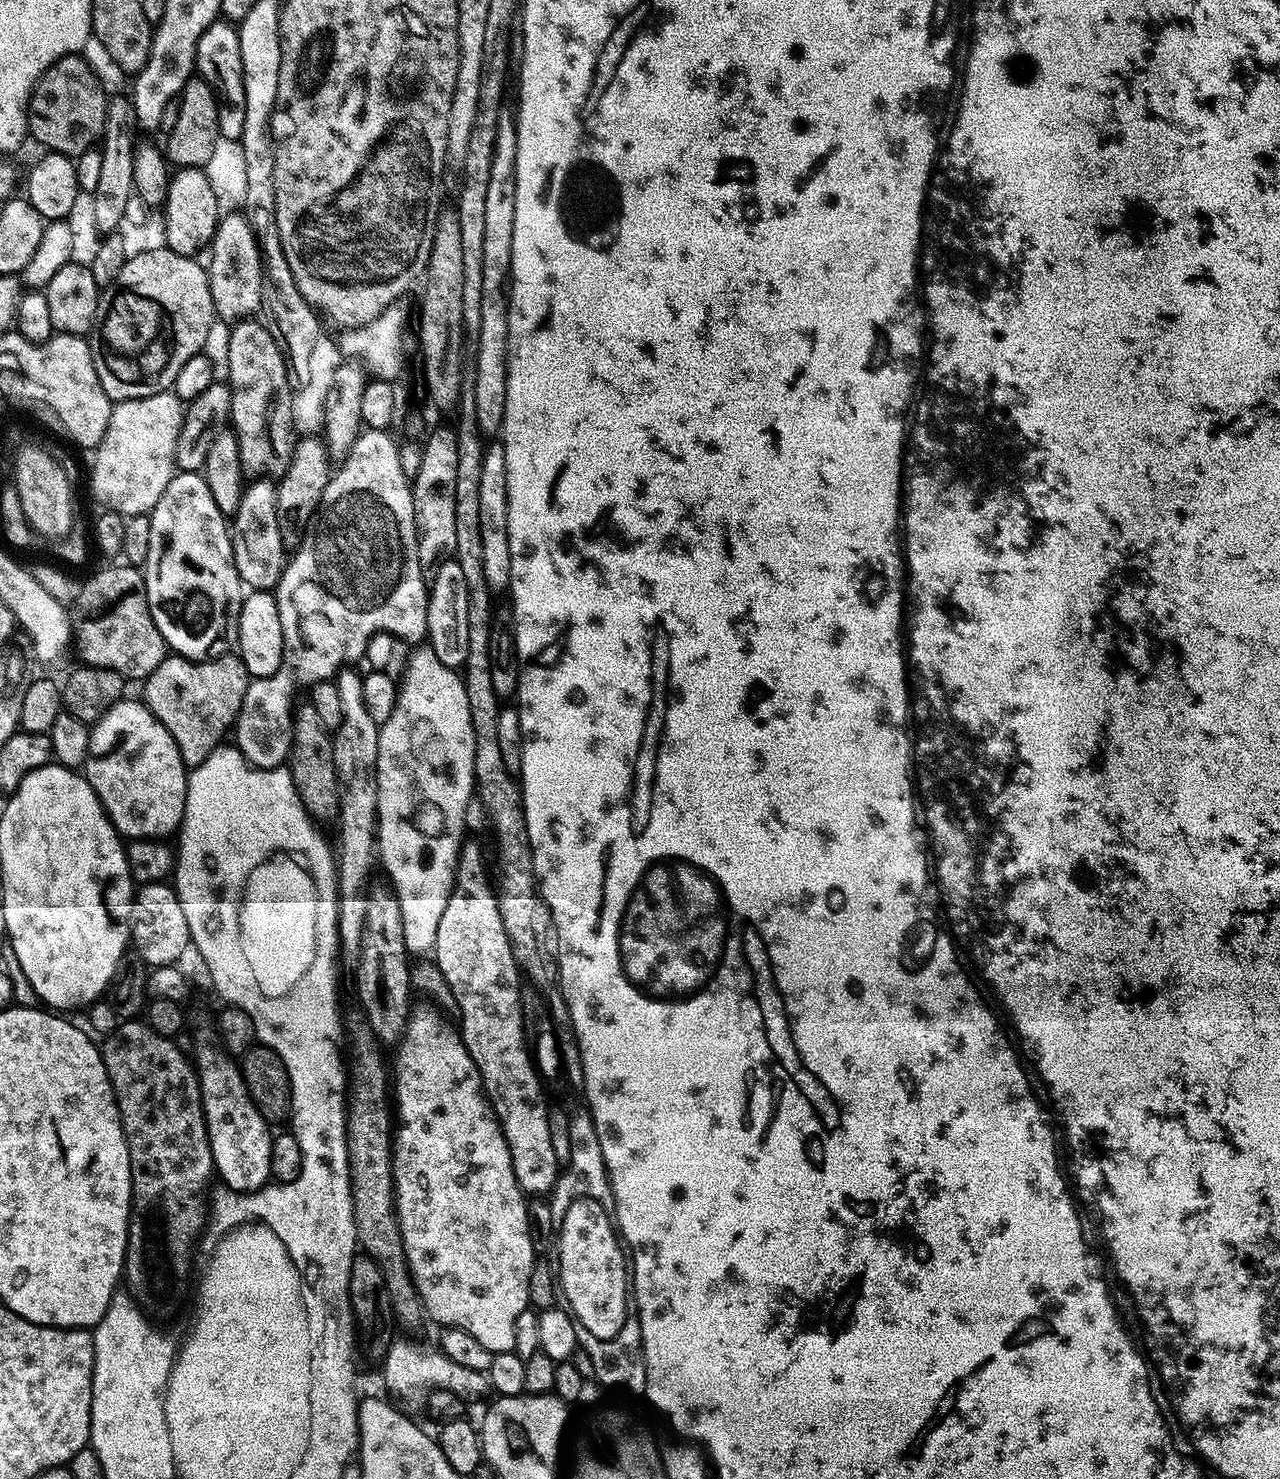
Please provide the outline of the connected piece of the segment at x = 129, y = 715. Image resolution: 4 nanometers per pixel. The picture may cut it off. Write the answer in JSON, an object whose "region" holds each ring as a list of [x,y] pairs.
{"region":[[[123,698],[117,701],[91,725],[90,750],[82,775],[90,782],[94,794],[98,794],[110,822],[121,837],[129,841],[168,838],[171,832],[173,835],[179,829],[180,820],[184,817],[188,772],[174,738],[170,738],[170,730],[154,718],[147,704],[136,700]]]}

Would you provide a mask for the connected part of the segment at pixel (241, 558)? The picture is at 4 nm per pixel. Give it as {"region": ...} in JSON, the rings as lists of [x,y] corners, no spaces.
{"region":[[[268,478],[251,481],[244,489],[242,502],[230,524],[235,568],[241,583],[249,589],[271,591],[280,580],[286,563],[282,528],[277,514],[276,484]]]}

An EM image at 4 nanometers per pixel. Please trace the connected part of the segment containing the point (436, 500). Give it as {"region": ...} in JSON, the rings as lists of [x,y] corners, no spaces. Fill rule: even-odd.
{"region":[[[433,427],[423,441],[420,465],[416,476],[411,477],[414,498],[414,526],[418,542],[418,566],[425,584],[431,586],[442,562],[453,559],[456,554],[456,520],[454,518],[454,478],[458,478],[458,442],[451,427]]]}

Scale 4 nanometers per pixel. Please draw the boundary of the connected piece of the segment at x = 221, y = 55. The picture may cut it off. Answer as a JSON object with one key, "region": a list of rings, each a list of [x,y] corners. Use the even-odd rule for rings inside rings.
{"region":[[[218,18],[198,38],[196,51],[196,72],[199,79],[212,87],[218,106],[218,130],[225,141],[239,141],[242,122],[246,122],[246,86],[242,78],[242,50],[240,33],[235,23]]]}

